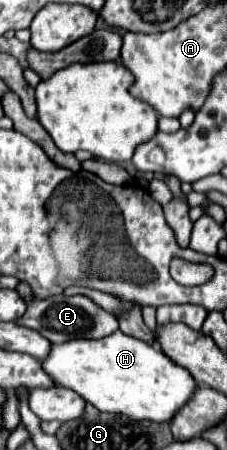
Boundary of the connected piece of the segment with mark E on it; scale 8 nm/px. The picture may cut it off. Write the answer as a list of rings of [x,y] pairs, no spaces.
[[[23,282],[17,286],[17,292],[21,292],[27,298],[27,302],[31,302],[31,310],[27,310],[17,320],[17,324],[39,330],[53,344],[69,342],[69,340],[77,340],[77,338],[95,338],[97,340],[97,338],[105,338],[105,336],[119,330],[117,316],[105,312],[101,306],[97,306],[87,296],[77,294],[77,296],[51,296],[47,300],[35,300],[35,296],[31,294],[31,288]]]

